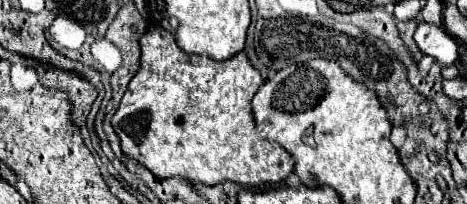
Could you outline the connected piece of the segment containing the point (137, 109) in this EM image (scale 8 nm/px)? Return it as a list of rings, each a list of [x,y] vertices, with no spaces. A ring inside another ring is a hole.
[[[151,27],[141,37],[141,53],[141,67],[111,119],[111,125],[121,139],[121,147],[131,159],[147,167],[155,177],[183,177],[203,185],[233,181],[257,187],[271,181],[279,183],[293,173],[293,155],[279,143],[261,137],[255,127],[253,99],[257,97],[263,79],[245,53],[237,53],[225,61],[215,61],[207,55],[187,55],[163,27]]]

